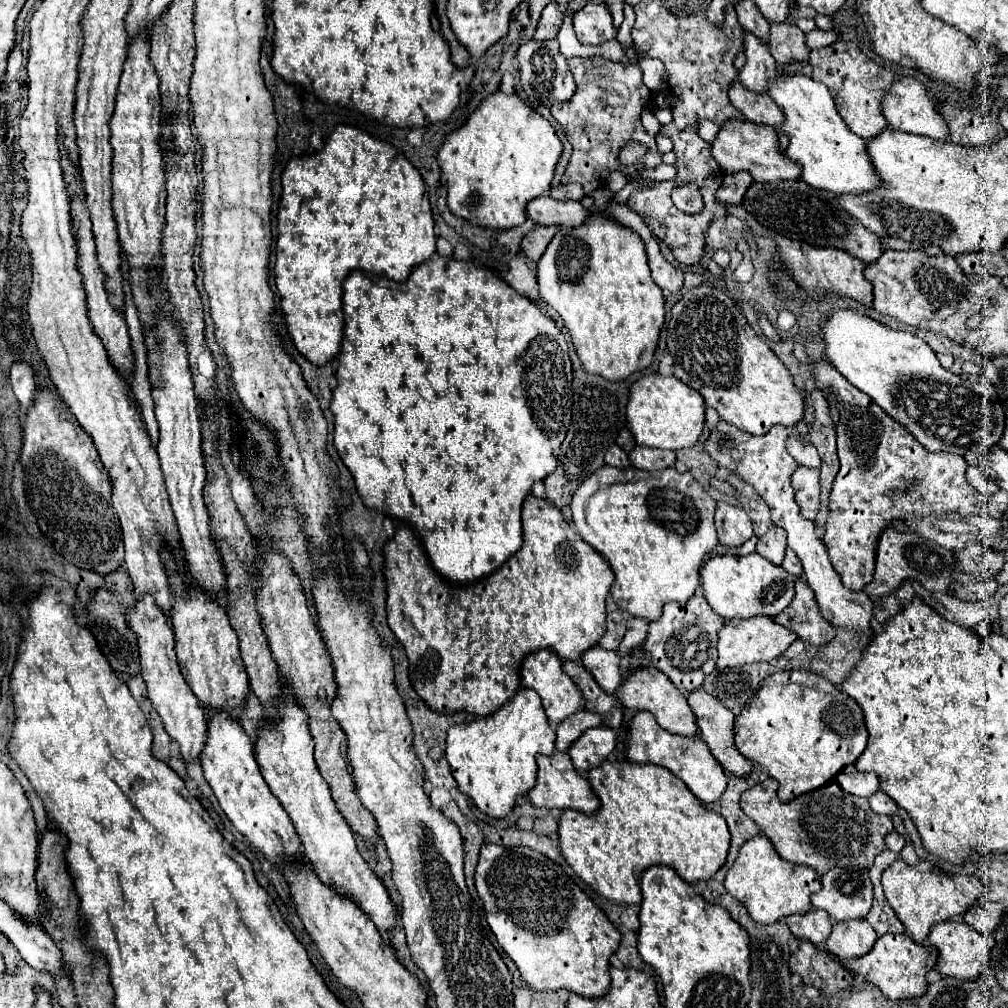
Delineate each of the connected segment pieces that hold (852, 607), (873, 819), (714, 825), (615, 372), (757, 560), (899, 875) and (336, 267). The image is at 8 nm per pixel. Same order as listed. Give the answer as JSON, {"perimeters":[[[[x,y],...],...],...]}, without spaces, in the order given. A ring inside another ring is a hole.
{"perimeters":[[[[721,420],[717,424],[717,428],[711,430],[709,438],[703,442],[703,448],[719,466],[725,466],[727,470],[741,476],[747,484],[755,486],[759,496],[769,504],[769,508],[773,510],[771,518],[773,518],[775,526],[781,526],[787,532],[787,546],[799,556],[803,570],[805,570],[805,578],[807,578],[809,586],[813,588],[819,610],[827,618],[827,622],[831,622],[833,626],[855,628],[859,632],[861,642],[867,644],[869,636],[871,636],[869,622],[873,618],[873,602],[869,600],[869,596],[863,590],[853,592],[843,586],[839,574],[835,572],[835,568],[829,560],[823,538],[817,534],[815,522],[801,516],[801,508],[795,500],[795,490],[791,486],[791,476],[799,468],[799,462],[787,452],[787,448],[785,448],[787,438],[789,438],[789,430],[785,426],[771,426],[767,434],[751,436],[751,434],[741,432],[737,426]]],[[[767,778],[741,794],[741,810],[761,828],[765,836],[769,836],[783,860],[811,866],[819,874],[829,872],[833,866],[849,864],[871,868],[873,858],[885,850],[885,834],[893,830],[889,816],[873,812],[867,798],[841,790],[837,782],[801,794],[791,802],[781,802],[777,798],[777,782]]],[[[605,760],[601,766],[589,770],[587,780],[595,788],[601,808],[591,816],[563,810],[559,818],[559,848],[575,874],[597,894],[621,904],[639,904],[639,878],[647,866],[671,866],[683,880],[693,884],[697,880],[709,880],[721,868],[721,864],[725,864],[731,840],[725,818],[717,812],[709,812],[685,784],[663,766]]],[[[591,214],[587,218],[587,222],[583,222],[581,226],[575,226],[575,228],[569,228],[569,226],[563,226],[559,228],[559,232],[553,236],[553,240],[549,242],[545,254],[541,256],[541,260],[537,262],[537,282],[539,282],[539,296],[549,304],[553,306],[559,316],[565,320],[565,326],[571,334],[571,342],[575,346],[575,352],[577,356],[581,358],[581,364],[585,370],[593,372],[593,374],[601,374],[603,378],[609,378],[609,380],[625,380],[627,376],[631,376],[635,370],[643,370],[647,368],[651,362],[653,362],[653,354],[655,354],[655,348],[657,348],[657,338],[659,338],[659,330],[661,330],[661,324],[665,320],[665,300],[663,300],[663,294],[661,294],[661,288],[653,282],[651,278],[651,270],[649,270],[649,264],[647,264],[647,254],[645,254],[645,244],[641,240],[641,236],[637,232],[633,232],[631,228],[615,222],[613,218],[605,216],[605,214]]],[[[757,552],[747,556],[737,554],[713,554],[709,556],[701,570],[701,588],[715,614],[723,618],[753,618],[753,616],[777,616],[793,600],[791,574],[785,574],[781,566],[773,566],[769,560],[761,558]]],[[[895,860],[881,876],[881,884],[885,898],[897,912],[897,918],[919,944],[927,938],[933,924],[961,916],[975,900],[983,896],[983,884],[977,874],[945,874],[927,860],[919,860],[915,866],[909,866],[903,860]]],[[[339,124],[323,150],[309,156],[295,156],[281,176],[283,194],[277,212],[277,262],[275,286],[281,296],[281,310],[285,314],[287,332],[295,348],[323,366],[341,346],[343,312],[341,294],[343,280],[351,270],[365,270],[381,274],[389,280],[405,282],[409,270],[431,258],[435,252],[435,222],[431,214],[429,188],[419,170],[389,142],[373,138],[361,128]]]]}

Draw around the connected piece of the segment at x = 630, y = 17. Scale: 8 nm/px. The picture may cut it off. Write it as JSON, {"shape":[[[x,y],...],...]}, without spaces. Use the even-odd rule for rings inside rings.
{"shape":[[[625,4],[625,20],[623,20],[623,24],[619,26],[619,34],[617,34],[619,44],[621,44],[621,46],[625,46],[625,48],[633,46],[633,38],[631,38],[631,28],[633,28],[633,22],[635,22],[633,6]]]}

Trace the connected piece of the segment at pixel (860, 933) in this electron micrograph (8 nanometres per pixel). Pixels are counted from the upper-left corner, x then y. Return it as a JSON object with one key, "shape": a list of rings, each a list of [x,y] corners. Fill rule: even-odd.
{"shape":[[[843,920],[833,924],[833,932],[825,942],[825,950],[837,956],[839,960],[845,958],[859,958],[867,954],[877,940],[877,932],[865,920]]]}

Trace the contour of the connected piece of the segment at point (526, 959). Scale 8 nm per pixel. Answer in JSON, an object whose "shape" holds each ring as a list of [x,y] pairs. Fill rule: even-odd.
{"shape":[[[487,842],[479,854],[475,886],[485,904],[487,924],[529,988],[565,988],[587,998],[599,998],[609,990],[609,958],[617,952],[621,934],[557,862],[527,846],[503,848]]]}

